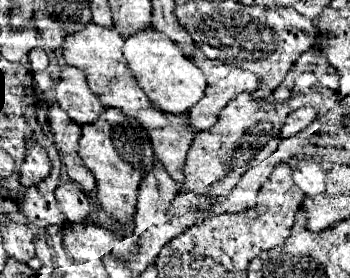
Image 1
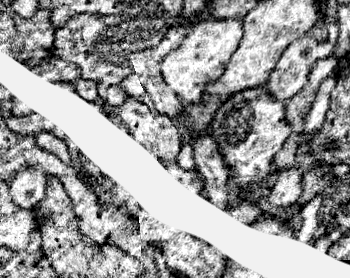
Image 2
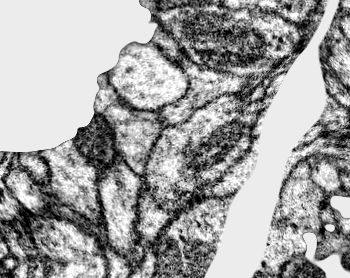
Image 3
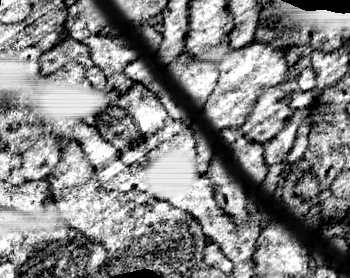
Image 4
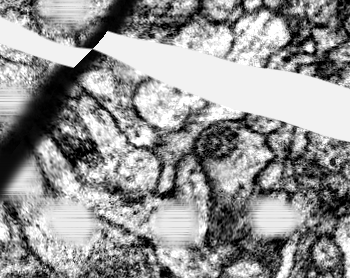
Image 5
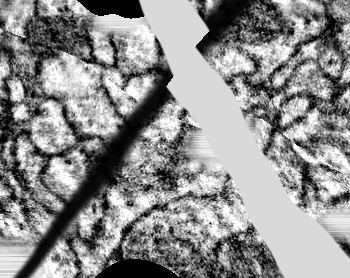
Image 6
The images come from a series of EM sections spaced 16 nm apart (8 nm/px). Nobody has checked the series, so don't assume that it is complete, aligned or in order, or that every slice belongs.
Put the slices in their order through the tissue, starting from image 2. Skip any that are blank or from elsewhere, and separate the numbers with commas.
2, 5, 4, 6, 1, 3

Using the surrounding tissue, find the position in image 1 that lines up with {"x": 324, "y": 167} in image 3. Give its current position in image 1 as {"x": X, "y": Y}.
{"x": 307, "y": 170}

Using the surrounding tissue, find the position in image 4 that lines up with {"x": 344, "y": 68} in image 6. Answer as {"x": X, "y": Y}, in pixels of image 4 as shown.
{"x": 38, "y": 66}

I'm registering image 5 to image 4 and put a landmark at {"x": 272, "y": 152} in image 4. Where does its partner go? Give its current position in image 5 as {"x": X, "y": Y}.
{"x": 275, "y": 142}

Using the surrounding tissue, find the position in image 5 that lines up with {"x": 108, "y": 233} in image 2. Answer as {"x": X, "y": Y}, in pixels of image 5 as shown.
{"x": 94, "y": 205}

